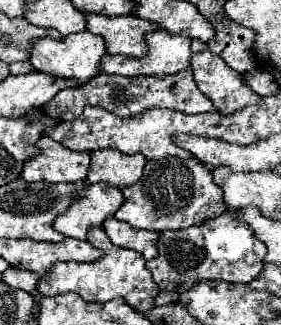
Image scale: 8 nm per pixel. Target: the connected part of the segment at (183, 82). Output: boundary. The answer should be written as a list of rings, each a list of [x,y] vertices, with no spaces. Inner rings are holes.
[[[187,66],[183,72],[169,74],[169,76],[127,78],[119,74],[99,74],[85,84],[65,88],[63,92],[55,94],[51,102],[43,106],[43,110],[51,114],[51,118],[67,122],[67,120],[75,120],[85,106],[99,106],[115,112],[117,116],[133,116],[145,112],[147,108],[175,108],[177,112],[185,112],[185,114],[205,114],[213,110],[213,102],[197,88],[191,66]]]

